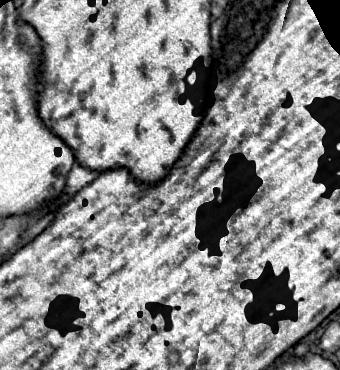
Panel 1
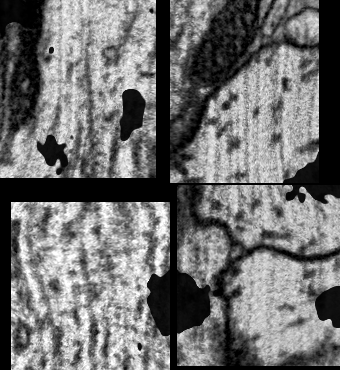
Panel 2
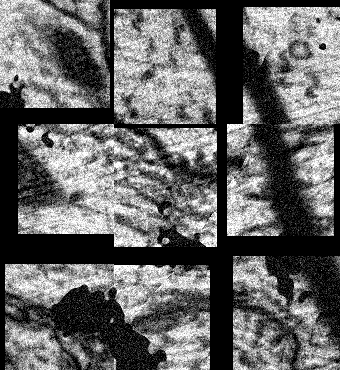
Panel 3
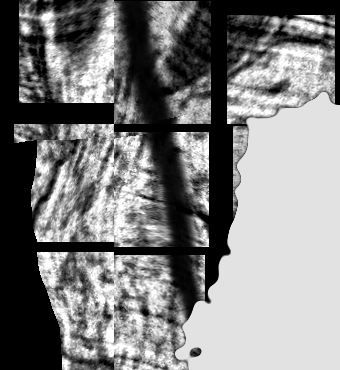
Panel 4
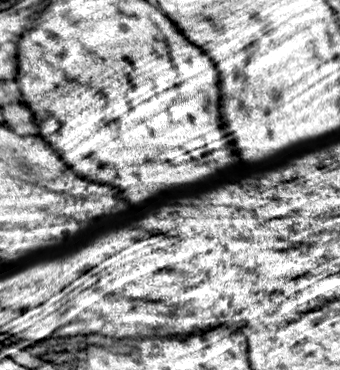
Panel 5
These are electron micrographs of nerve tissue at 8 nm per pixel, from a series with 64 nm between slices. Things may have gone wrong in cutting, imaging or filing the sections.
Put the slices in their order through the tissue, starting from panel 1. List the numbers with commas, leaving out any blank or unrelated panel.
1, 4, 2, 3, 5

